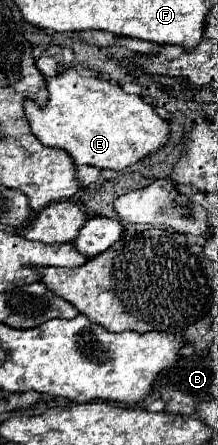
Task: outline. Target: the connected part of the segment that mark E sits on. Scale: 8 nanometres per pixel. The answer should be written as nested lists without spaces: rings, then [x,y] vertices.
[[[74,67],[64,69],[54,77],[46,77],[44,81],[46,81],[46,91],[48,91],[48,101],[42,107],[36,101],[26,99],[24,101],[26,119],[30,123],[32,133],[38,137],[42,145],[70,153],[70,157],[74,159],[74,165],[92,165],[98,169],[120,171],[144,159],[146,155],[154,153],[168,139],[168,123],[154,111],[154,107],[148,105],[140,95],[124,93],[120,85],[112,85],[110,81],[104,81],[96,75],[84,77]]]

